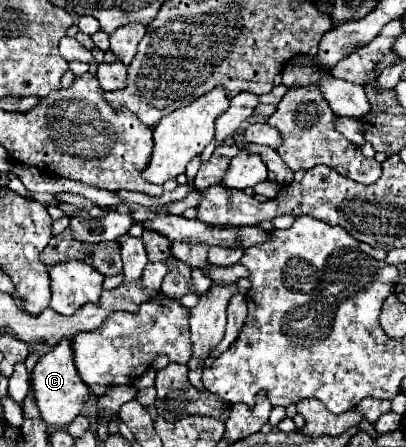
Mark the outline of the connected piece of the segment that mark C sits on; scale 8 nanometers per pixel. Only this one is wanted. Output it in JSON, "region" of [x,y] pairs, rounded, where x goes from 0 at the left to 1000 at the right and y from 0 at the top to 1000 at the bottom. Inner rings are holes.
{"region":[[[155,756],[135,779],[126,779],[101,805],[91,810],[76,846],[76,864],[86,877],[86,895],[101,922],[101,935],[126,949],[126,953],[165,953],[195,931],[209,895],[219,890],[219,864],[200,850],[190,823],[185,823],[185,801],[180,801],[180,779],[175,779],[175,756]]]}

